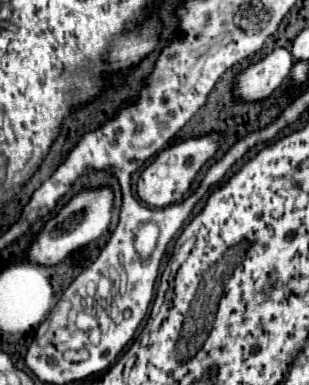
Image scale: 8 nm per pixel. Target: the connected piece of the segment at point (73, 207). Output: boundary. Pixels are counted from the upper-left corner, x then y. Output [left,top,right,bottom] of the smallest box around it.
[27,189,113,265]

